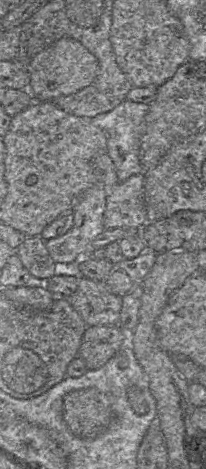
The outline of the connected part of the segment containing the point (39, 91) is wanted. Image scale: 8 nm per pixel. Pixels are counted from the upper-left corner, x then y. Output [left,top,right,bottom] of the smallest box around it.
[28,38,99,102]

